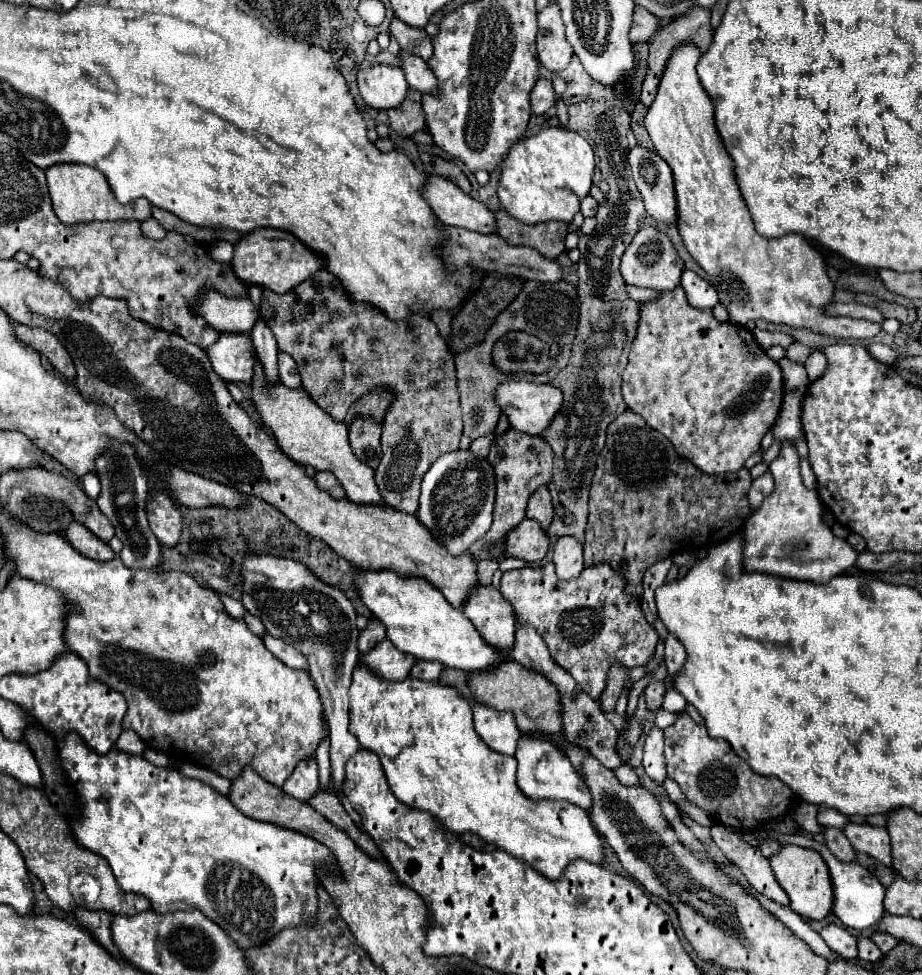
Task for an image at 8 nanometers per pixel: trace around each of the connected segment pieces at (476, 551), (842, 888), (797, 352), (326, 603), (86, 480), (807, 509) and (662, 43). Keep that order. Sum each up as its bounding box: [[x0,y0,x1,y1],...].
[[471,429,553,559],[745,827,885,931],[787,341,811,363],[241,555,359,791],[83,473,101,499],[745,387,859,583],[641,7,713,107]]

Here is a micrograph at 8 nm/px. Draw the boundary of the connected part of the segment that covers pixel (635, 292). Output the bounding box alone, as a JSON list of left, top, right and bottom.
[625,285,661,301]

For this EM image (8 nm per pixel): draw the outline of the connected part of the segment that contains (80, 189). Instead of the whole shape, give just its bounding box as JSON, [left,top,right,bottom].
[45,163,151,225]

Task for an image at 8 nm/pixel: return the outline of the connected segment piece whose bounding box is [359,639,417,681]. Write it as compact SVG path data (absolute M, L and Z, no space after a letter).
M383 639L369 653L359 657L359 665L373 671L377 677L387 681L403 681L409 677L409 669L417 659L411 655L403 655L389 639Z

